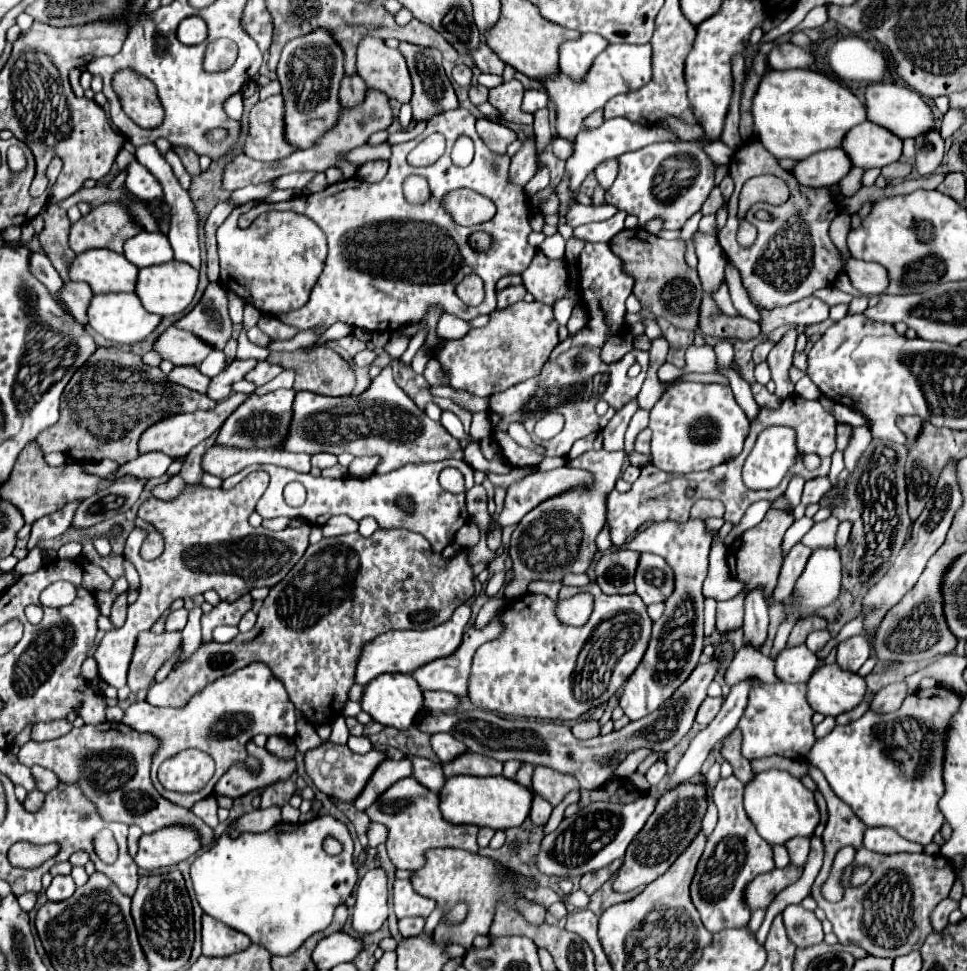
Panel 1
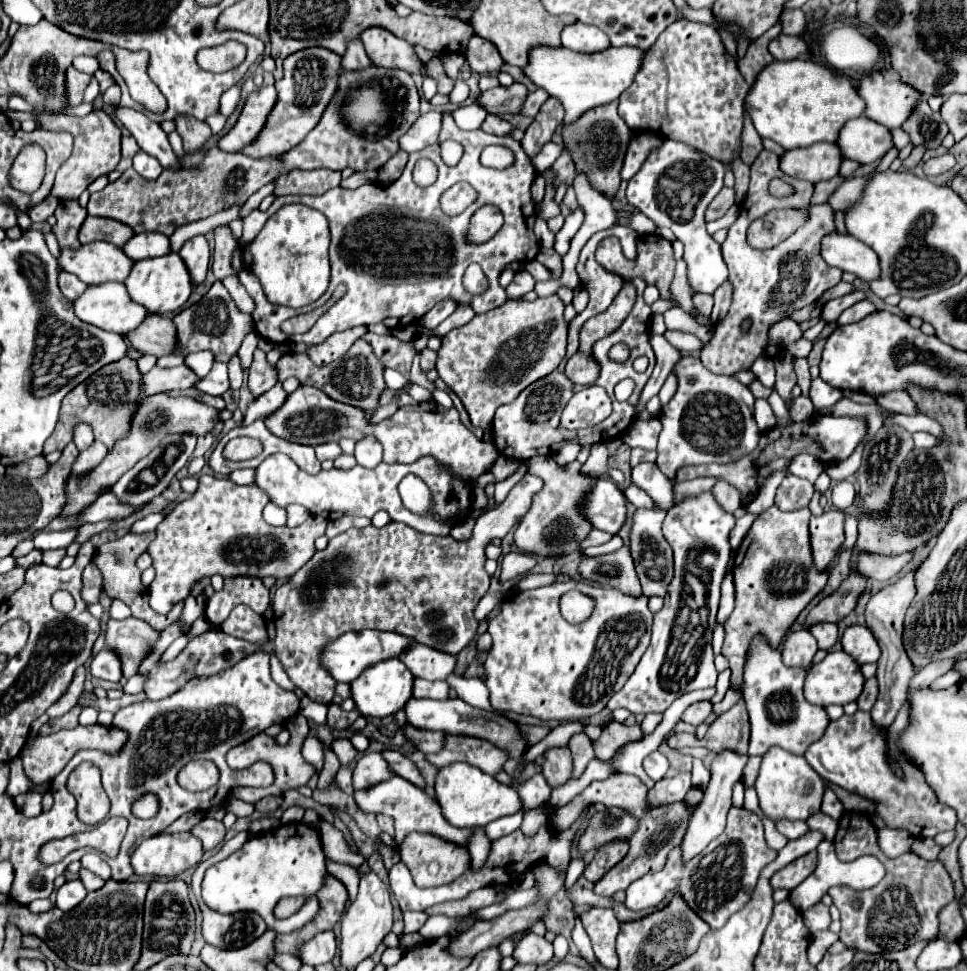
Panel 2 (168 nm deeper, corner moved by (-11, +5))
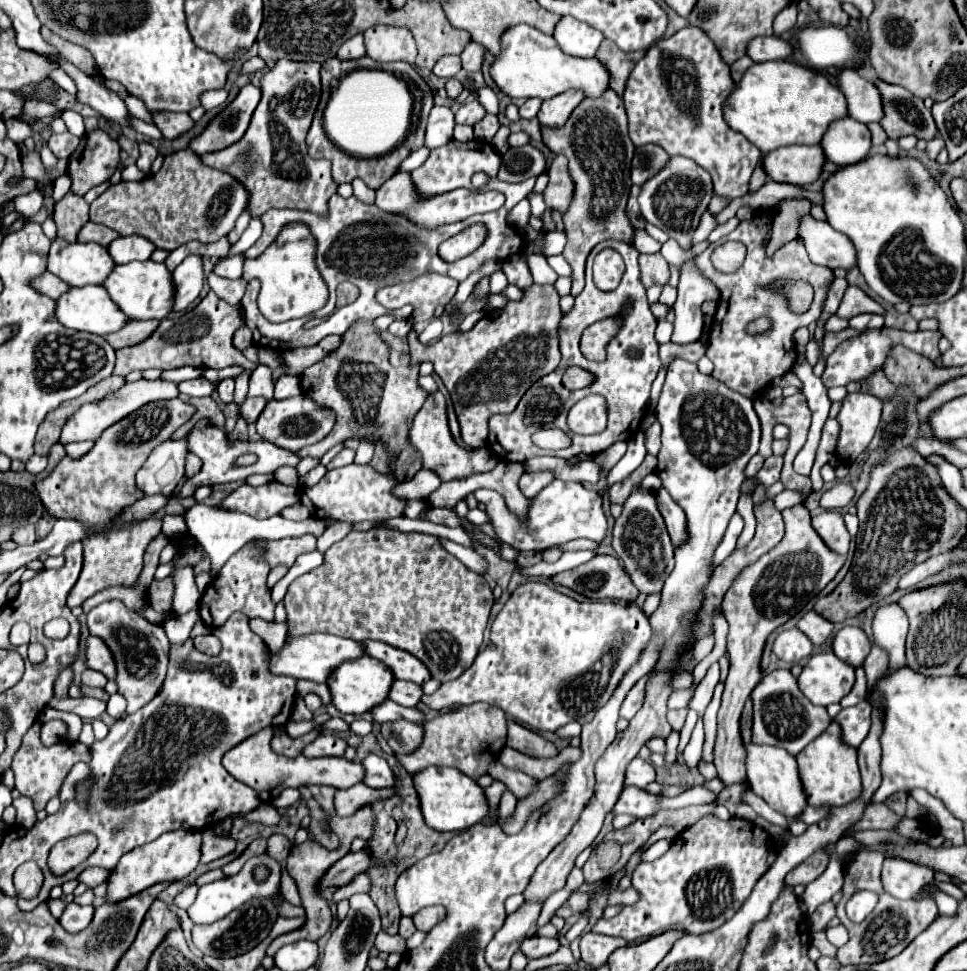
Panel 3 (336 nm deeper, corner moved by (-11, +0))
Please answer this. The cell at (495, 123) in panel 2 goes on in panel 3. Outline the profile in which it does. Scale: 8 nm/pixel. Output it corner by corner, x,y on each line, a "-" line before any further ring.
487,114
481,122
477,122
477,126
475,126
475,138
481,140
481,142
491,142
493,136
497,134
499,126
501,126
501,124
499,124
497,116

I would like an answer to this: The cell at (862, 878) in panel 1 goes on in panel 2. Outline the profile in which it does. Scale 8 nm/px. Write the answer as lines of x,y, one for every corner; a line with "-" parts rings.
823,841
819,847
817,847
817,853
819,853
819,863
817,863
817,869
813,871
813,875
809,875
801,885
797,885
797,889
791,891
789,895
789,901
799,909
799,911
805,911
809,909
811,905
819,903
821,897
833,887
833,885
849,885
851,889
855,891
861,891
861,889
871,889
875,887
881,877
883,877
883,864
872,855
864,855
859,857
853,862
843,863
837,859
835,855
835,847
831,841

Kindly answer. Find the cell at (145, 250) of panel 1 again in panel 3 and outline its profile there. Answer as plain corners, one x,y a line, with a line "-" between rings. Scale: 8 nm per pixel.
121,236
111,242
109,254
113,256
115,264
127,264
133,260
149,260
155,252
153,242
141,236

